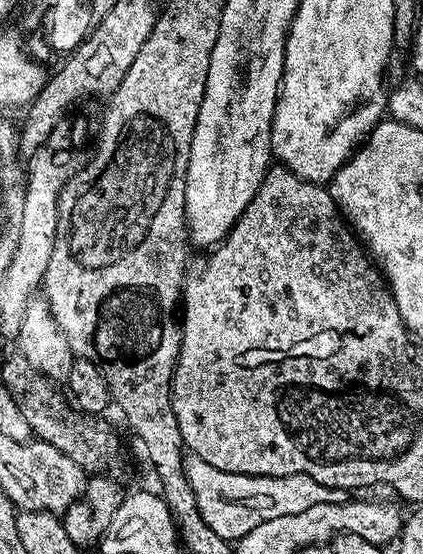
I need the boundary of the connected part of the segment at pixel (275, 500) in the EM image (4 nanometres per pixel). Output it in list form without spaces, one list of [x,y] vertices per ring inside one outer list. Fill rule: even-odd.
[[[193,456],[187,457],[184,465],[186,479],[196,496],[196,504],[202,513],[202,519],[208,528],[221,535],[241,536],[264,524],[264,520],[276,520],[276,516],[299,514],[304,512],[304,508],[312,508],[312,504],[340,504],[348,498],[347,491],[331,490],[330,487],[303,474],[269,478],[220,472],[212,468],[212,464],[204,464],[204,460]]]

